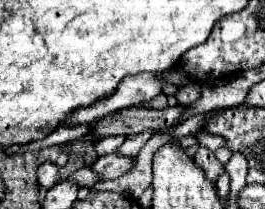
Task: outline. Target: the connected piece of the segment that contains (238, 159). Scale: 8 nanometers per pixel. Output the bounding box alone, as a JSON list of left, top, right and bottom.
[225,152,247,190]

